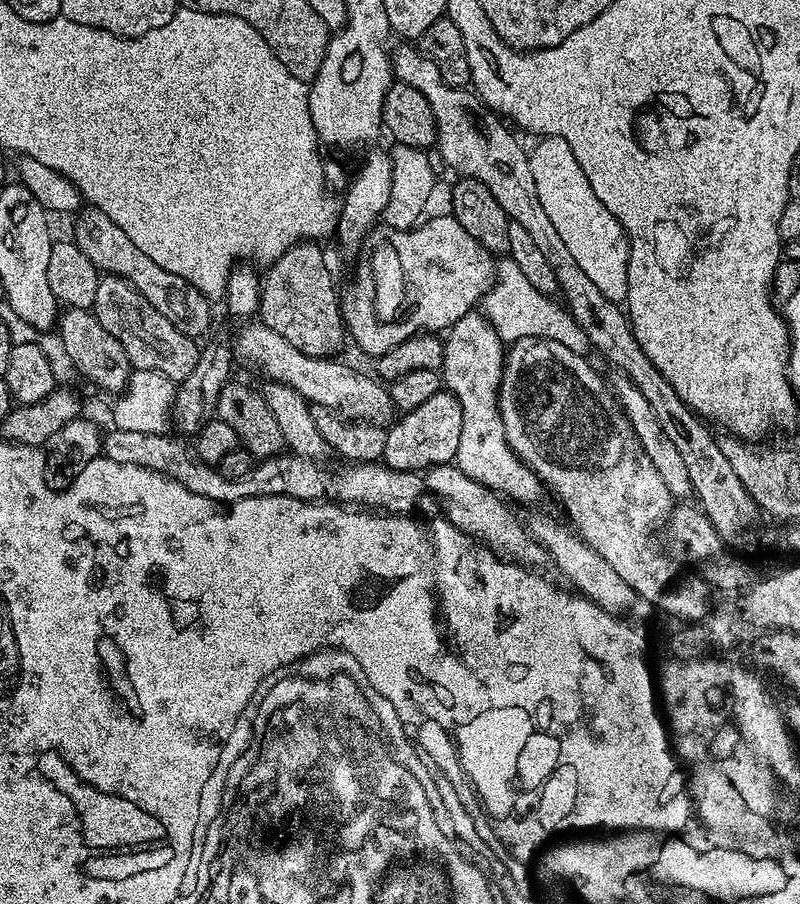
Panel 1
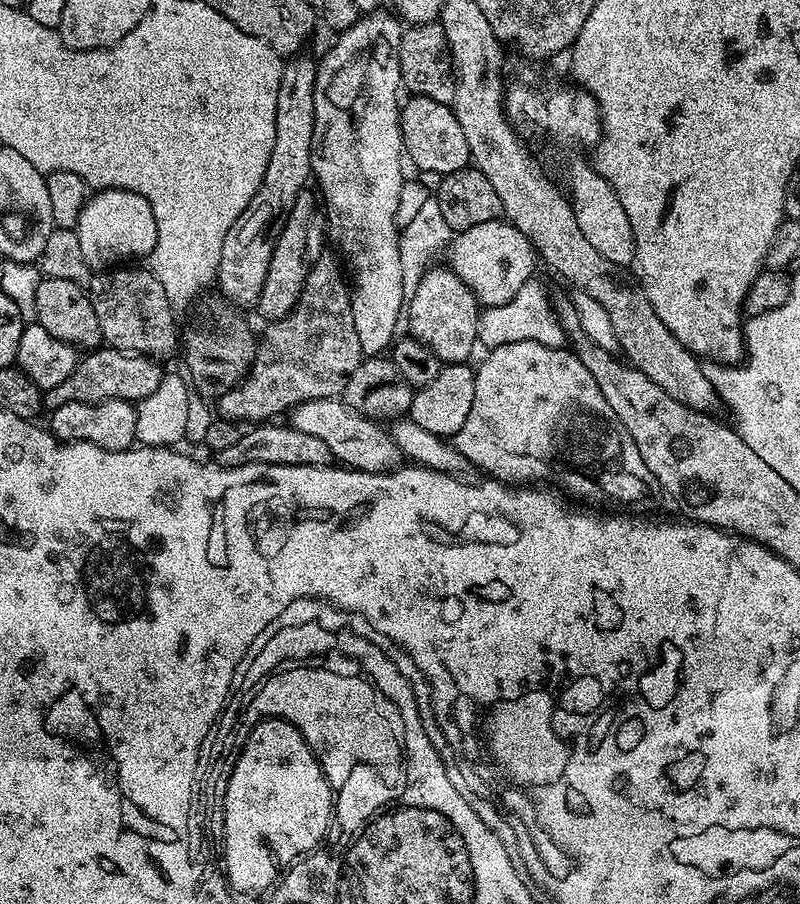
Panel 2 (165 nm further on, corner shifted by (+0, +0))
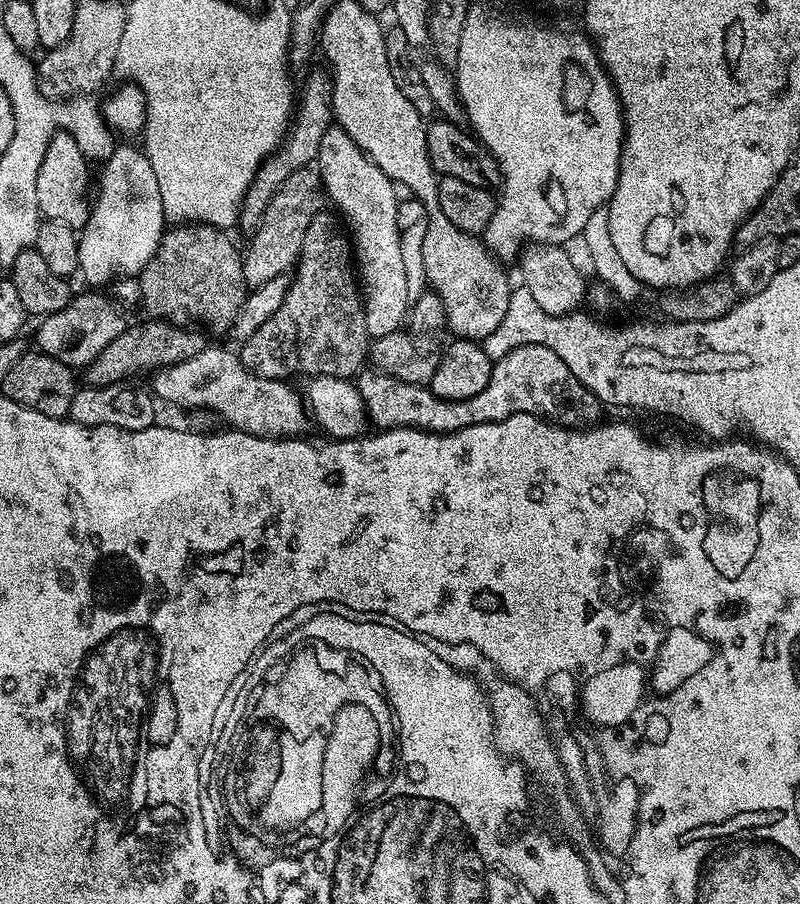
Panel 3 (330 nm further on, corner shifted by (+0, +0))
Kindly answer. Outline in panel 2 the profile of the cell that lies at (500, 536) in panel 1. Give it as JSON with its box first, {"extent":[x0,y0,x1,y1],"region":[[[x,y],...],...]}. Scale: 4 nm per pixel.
{"extent":[291,399,402,472],"region":[[[343,399],[307,400],[291,409],[291,427],[297,428],[302,434],[314,434],[314,438],[324,442],[330,454],[341,465],[357,468],[359,472],[390,472],[401,467],[402,453],[392,440],[392,435],[374,420],[367,416],[359,416],[353,408],[347,408]]]}

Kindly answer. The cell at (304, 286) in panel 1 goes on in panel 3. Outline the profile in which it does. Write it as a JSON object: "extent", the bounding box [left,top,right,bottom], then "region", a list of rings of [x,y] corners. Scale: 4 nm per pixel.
{"extent":[242,166,326,289],"region":[[[309,166],[302,170],[294,170],[286,182],[270,198],[270,206],[266,206],[266,214],[258,226],[258,230],[251,233],[248,249],[242,252],[244,261],[244,277],[249,289],[256,289],[266,285],[278,275],[287,273],[299,261],[302,250],[302,238],[306,238],[306,230],[310,222],[326,204],[324,182],[320,178],[319,171]]]}

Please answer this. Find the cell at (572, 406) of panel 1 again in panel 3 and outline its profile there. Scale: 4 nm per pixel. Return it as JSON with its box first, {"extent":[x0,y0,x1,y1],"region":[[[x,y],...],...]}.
{"extent":[354,344,601,432],"region":[[[537,344],[518,346],[506,358],[495,361],[486,390],[465,400],[443,400],[432,393],[431,387],[402,382],[375,370],[361,371],[354,383],[362,394],[369,421],[380,430],[417,428],[423,432],[457,432],[459,428],[487,420],[505,420],[519,412],[565,426],[592,426],[601,419],[600,399],[570,374],[570,366],[554,350]]]}

